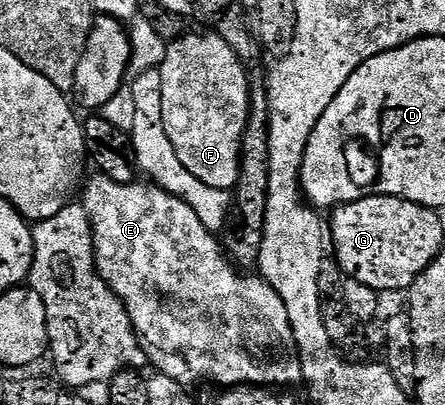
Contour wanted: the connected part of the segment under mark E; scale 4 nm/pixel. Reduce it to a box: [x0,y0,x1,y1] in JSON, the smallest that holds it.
[82,175,304,387]

